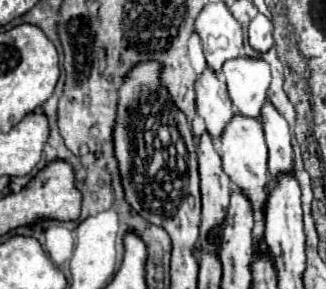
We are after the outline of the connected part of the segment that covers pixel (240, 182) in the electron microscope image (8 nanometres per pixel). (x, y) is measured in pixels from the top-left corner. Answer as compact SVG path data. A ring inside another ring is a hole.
M234 114L230 124L226 124L222 136L220 136L220 144L218 144L218 152L222 158L222 166L224 172L230 176L230 180L252 200L254 206L254 242L260 242L264 236L264 202L268 196L268 148L264 142L264 132L262 132L262 124L260 120L254 120L250 116L242 116L242 114Z

